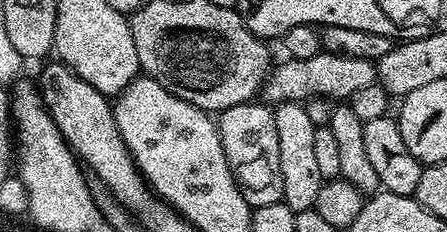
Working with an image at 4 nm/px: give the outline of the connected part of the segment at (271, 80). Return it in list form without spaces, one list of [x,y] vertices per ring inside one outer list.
[[[321,51],[313,55],[313,59],[283,59],[268,73],[263,82],[262,96],[268,102],[282,103],[285,101],[297,101],[305,103],[310,97],[329,97],[332,99],[350,99],[353,91],[361,91],[361,87],[369,87],[376,84],[377,65],[374,61],[357,59],[344,53],[329,53]]]

